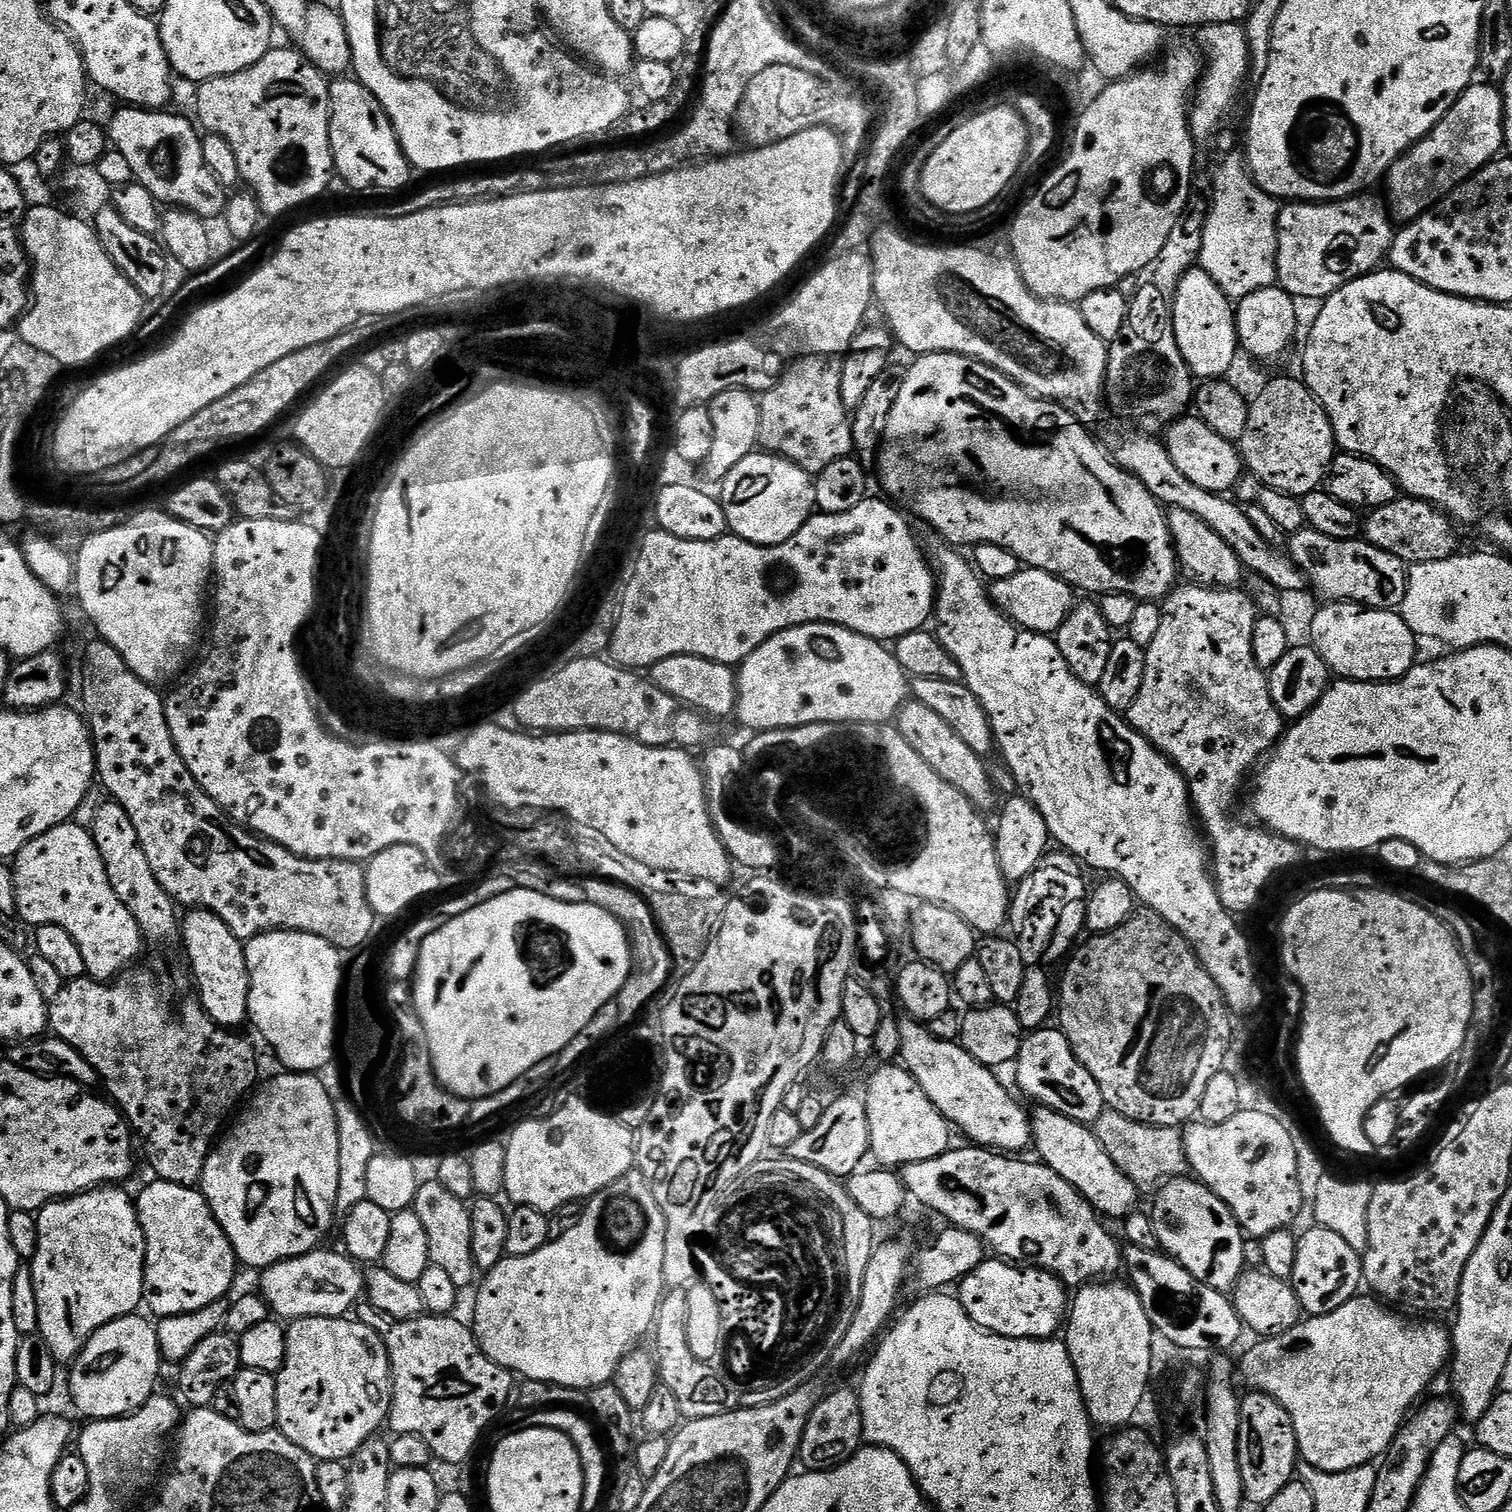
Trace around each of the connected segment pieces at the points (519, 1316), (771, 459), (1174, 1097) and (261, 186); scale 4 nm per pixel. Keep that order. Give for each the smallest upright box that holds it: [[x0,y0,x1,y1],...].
[[470,1170,666,1390],[718,450,816,544],[1058,911,1234,1128],[196,47,334,216]]

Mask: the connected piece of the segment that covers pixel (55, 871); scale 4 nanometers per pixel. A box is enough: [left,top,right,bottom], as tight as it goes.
[10,822,146,982]

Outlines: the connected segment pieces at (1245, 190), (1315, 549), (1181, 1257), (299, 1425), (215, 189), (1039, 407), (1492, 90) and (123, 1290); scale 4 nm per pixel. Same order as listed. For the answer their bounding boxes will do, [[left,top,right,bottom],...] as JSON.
[[1198,155,1278,302],[1286,526,1408,610],[1150,1176,1246,1293],[275,1316,392,1461],[106,106,228,220],[878,352,1177,602],[1386,83,1505,222],[30,1186,146,1362]]

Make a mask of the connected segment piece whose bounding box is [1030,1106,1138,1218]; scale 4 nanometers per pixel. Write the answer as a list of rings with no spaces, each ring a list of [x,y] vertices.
[[[1043,1106],[1033,1107],[1030,1112],[1032,1121],[1032,1141],[1034,1152],[1037,1152],[1039,1159],[1054,1174],[1066,1178],[1074,1190],[1087,1200],[1101,1217],[1108,1216],[1127,1217],[1137,1207],[1136,1196],[1138,1190],[1118,1166],[1102,1150],[1102,1142],[1092,1133],[1091,1127],[1082,1122],[1074,1122],[1074,1118],[1066,1118],[1066,1114],[1058,1114],[1058,1110],[1050,1110]]]

